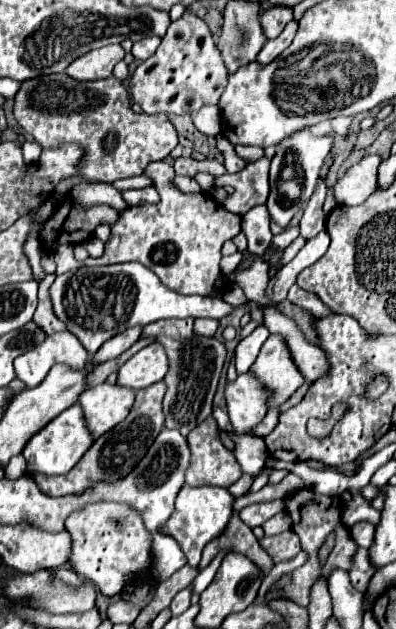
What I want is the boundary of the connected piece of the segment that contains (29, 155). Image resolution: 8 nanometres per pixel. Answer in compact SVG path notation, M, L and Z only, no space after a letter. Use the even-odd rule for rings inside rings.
M25 142L25 150L22 150L24 160L28 163L37 162L40 154L42 152L42 147L37 142Z

